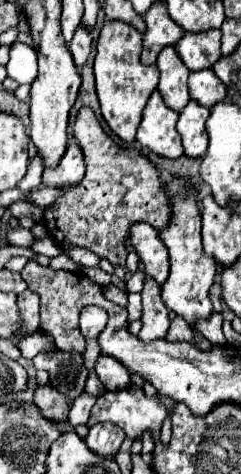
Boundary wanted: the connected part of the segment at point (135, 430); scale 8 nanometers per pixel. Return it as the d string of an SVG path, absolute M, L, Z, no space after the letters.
M128 388L120 392L104 392L90 412L88 426L96 422L114 422L130 438L140 438L144 430L152 430L156 440L164 418L166 406L160 406L156 398L148 398L142 390Z

